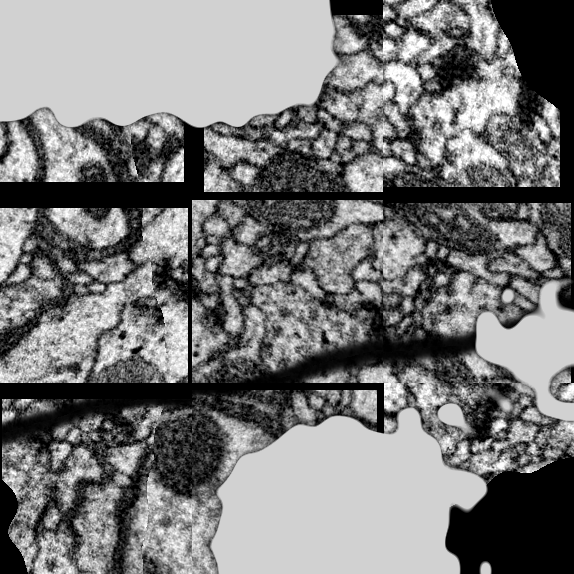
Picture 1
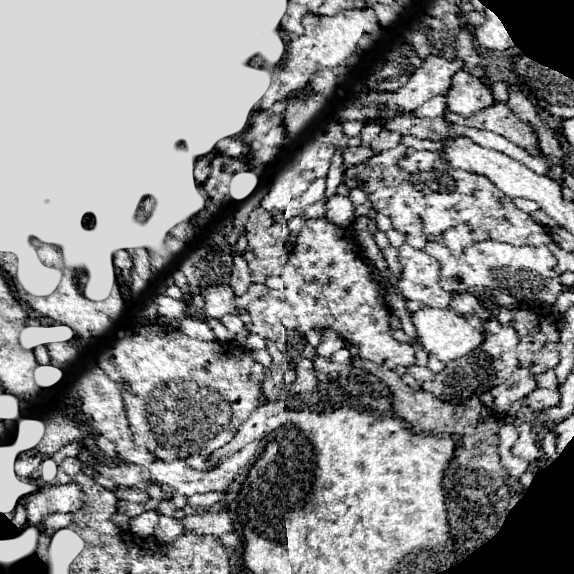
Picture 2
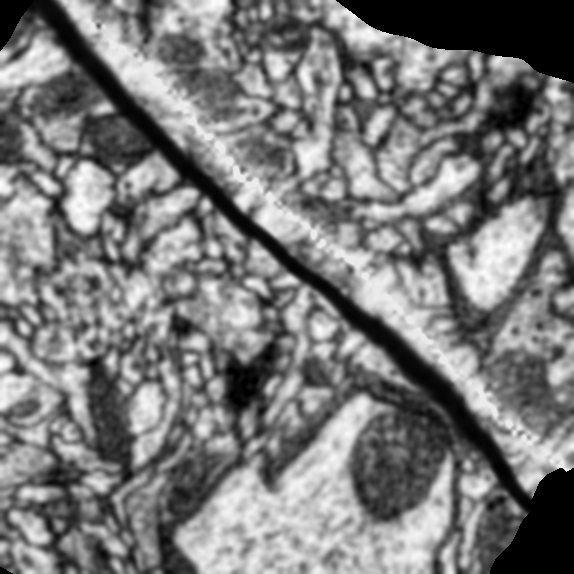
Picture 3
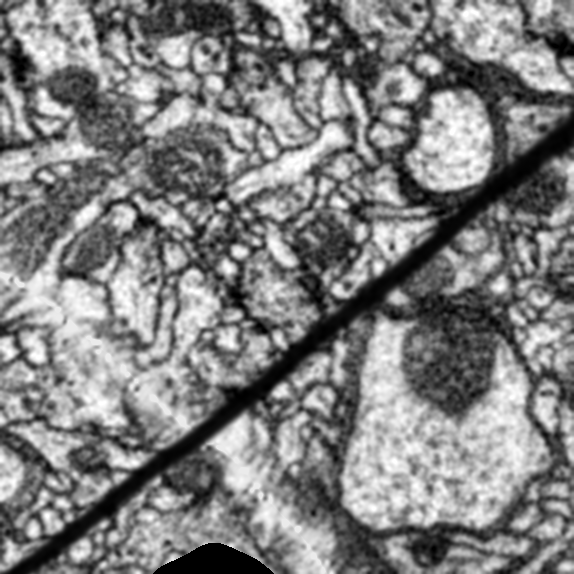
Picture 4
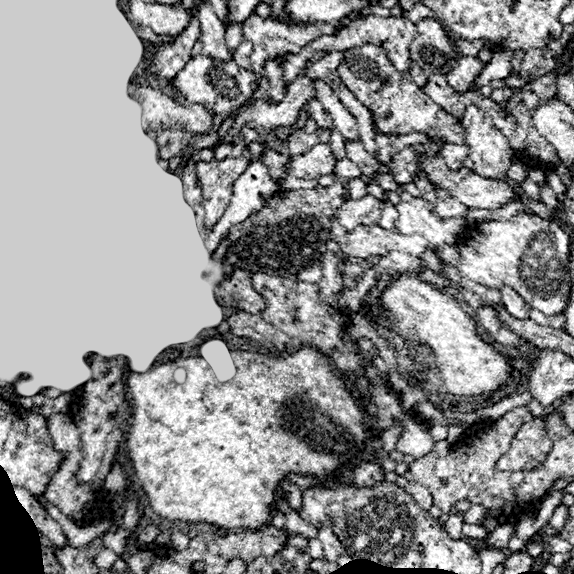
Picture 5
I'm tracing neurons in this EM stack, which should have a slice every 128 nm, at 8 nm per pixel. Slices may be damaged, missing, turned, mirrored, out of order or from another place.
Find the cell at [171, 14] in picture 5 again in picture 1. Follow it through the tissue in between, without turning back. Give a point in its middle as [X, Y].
[540, 258]

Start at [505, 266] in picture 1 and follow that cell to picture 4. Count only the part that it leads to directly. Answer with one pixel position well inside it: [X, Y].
[83, 384]

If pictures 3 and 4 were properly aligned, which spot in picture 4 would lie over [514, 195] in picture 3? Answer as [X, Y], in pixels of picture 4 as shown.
[430, 73]

